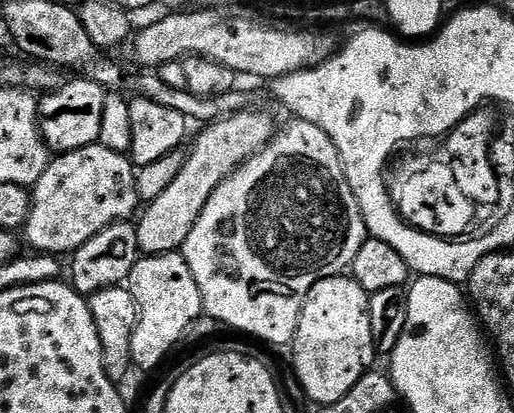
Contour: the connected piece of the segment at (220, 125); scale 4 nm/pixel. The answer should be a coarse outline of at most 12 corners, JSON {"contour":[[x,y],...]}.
{"contour":[[268,112],[211,123],[137,220],[143,256],[181,249],[208,197],[274,138]]}

